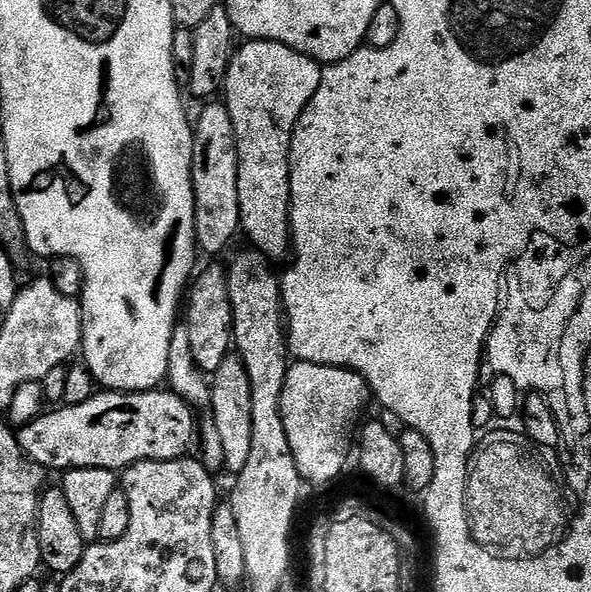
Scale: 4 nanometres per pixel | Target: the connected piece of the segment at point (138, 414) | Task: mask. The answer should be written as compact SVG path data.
M155 388L153 390L108 390L103 389L101 392L95 392L91 397L82 404L75 406L59 405L57 408L47 409L36 420L32 420L26 426L21 427L17 431L19 446L25 454L26 458L43 466L47 472L65 472L67 470L75 470L76 468L108 468L115 472L125 471L126 467L134 466L137 462L171 462L177 458L185 458L191 453L190 445L195 445L196 435L200 430L199 419L194 419L195 407L179 394L174 393L169 388Z

